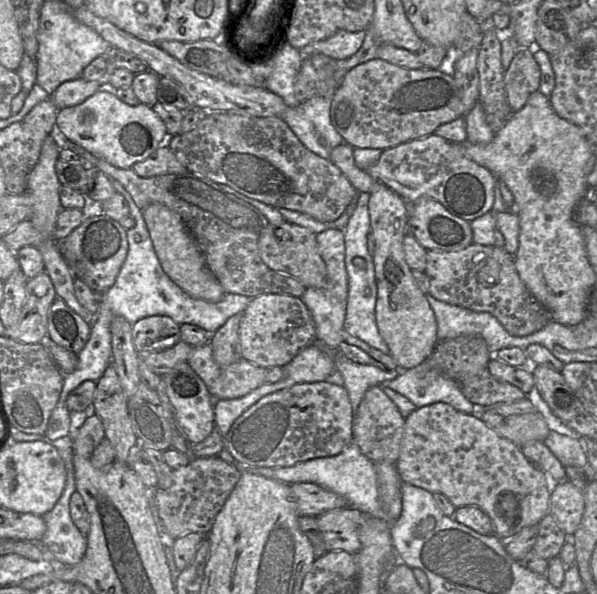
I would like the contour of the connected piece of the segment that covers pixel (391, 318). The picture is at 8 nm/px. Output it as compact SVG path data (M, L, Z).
M376 182L368 206L377 284L376 324L389 348L389 355L399 370L406 370L418 366L433 352L438 343L436 317L426 294L416 285L412 269L405 260L403 239L407 233L406 201L383 183Z

